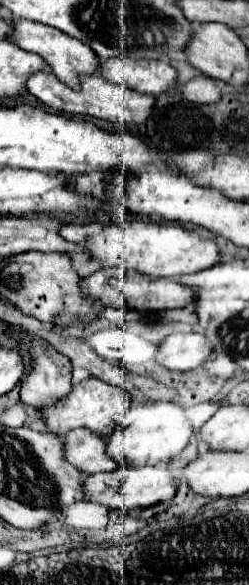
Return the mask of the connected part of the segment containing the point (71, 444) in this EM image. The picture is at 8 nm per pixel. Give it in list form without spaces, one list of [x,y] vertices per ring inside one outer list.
[[[74,429],[64,435],[64,459],[78,471],[94,475],[118,469],[118,465],[106,455],[106,443],[100,435],[86,429]]]

